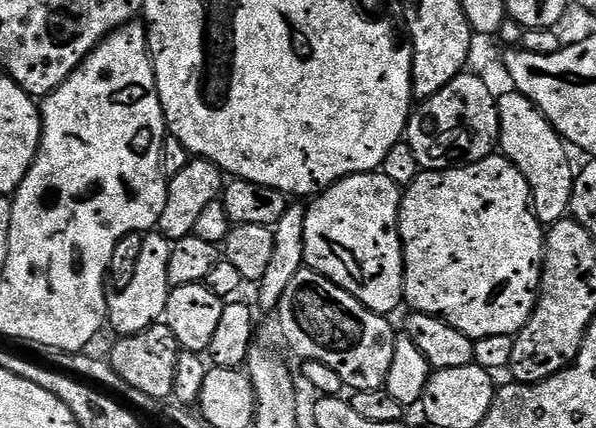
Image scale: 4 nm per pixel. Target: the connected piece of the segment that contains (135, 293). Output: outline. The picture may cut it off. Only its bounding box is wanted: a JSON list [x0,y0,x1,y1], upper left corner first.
[108,233,173,336]

